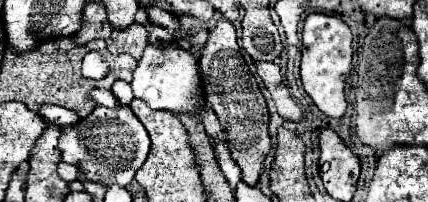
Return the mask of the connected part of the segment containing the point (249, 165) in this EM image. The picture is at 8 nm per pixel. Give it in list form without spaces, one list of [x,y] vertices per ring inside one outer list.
[[[244,156],[244,168],[242,168],[242,180],[246,184],[256,186],[258,176],[260,176],[262,164],[260,164],[260,156]]]

